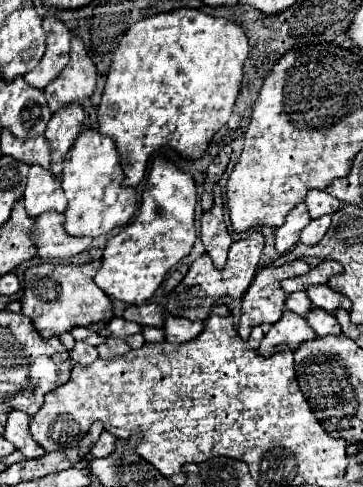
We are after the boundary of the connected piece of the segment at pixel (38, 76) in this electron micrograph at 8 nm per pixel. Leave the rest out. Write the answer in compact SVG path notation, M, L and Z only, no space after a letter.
M54 17L44 19L44 27L48 27L48 33L42 63L24 75L24 81L36 89L46 89L46 85L54 81L70 61L70 29L66 29L66 25Z

